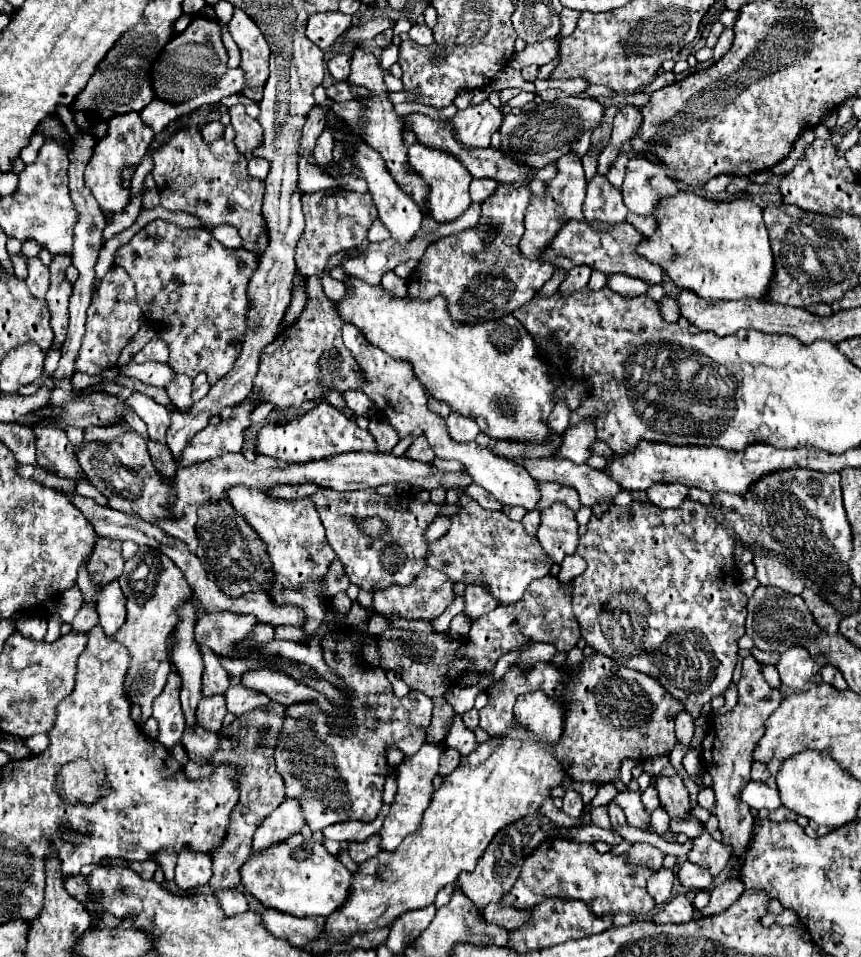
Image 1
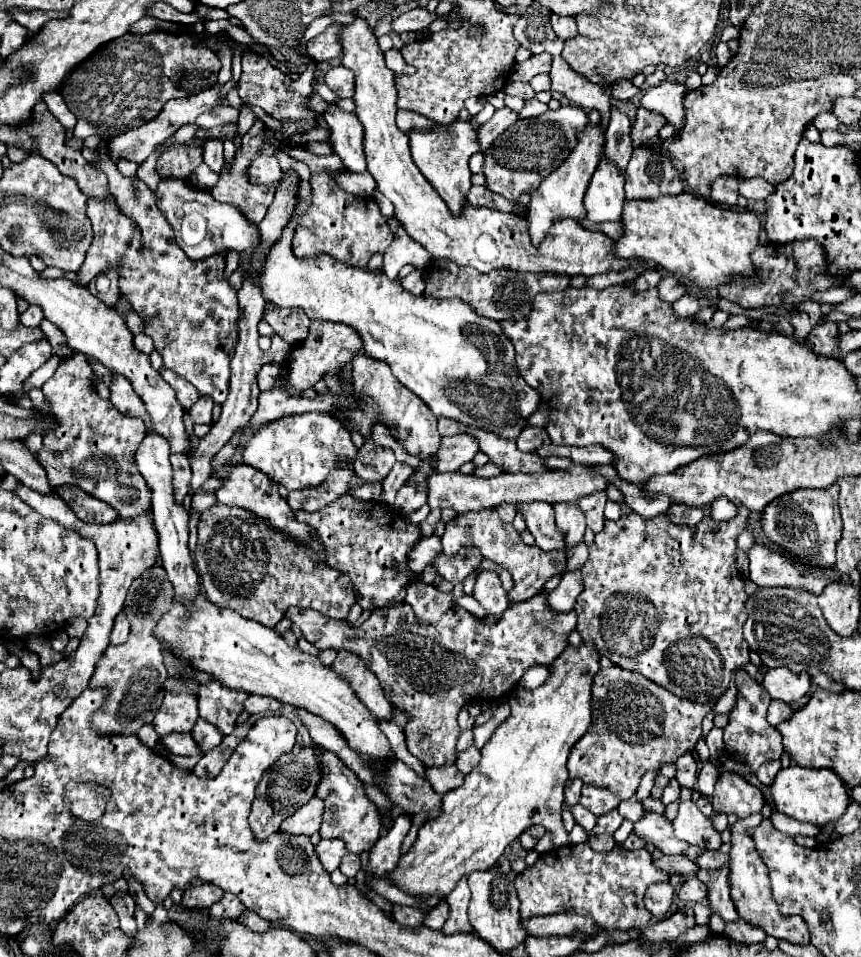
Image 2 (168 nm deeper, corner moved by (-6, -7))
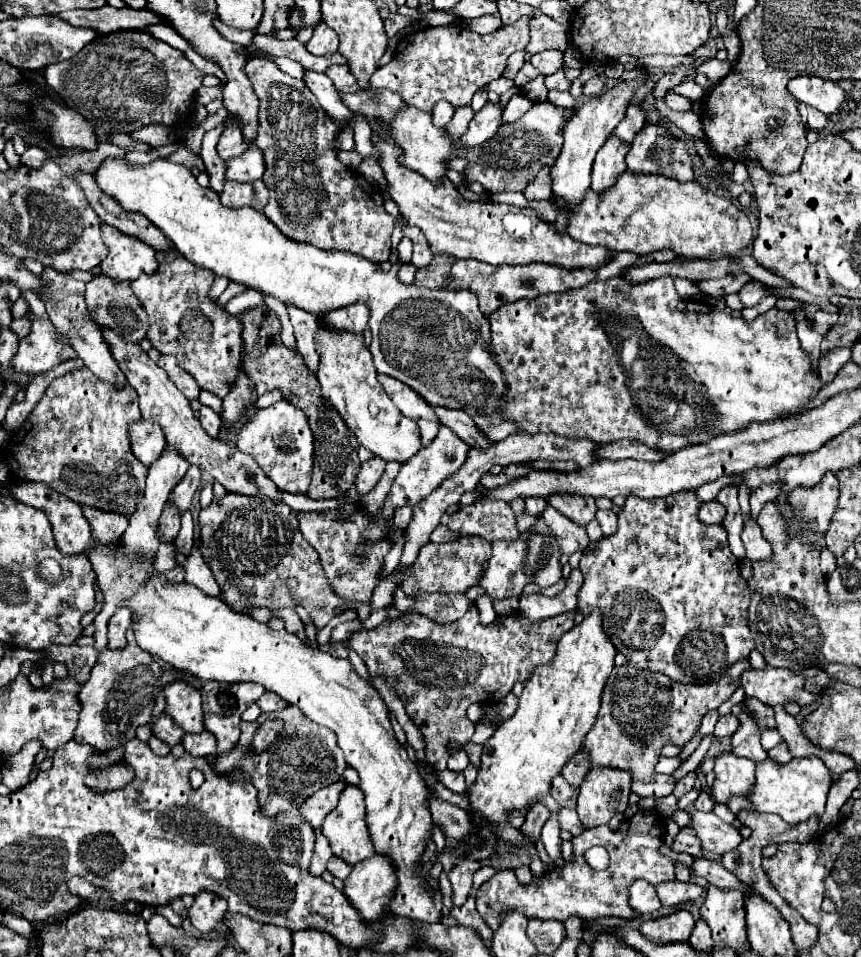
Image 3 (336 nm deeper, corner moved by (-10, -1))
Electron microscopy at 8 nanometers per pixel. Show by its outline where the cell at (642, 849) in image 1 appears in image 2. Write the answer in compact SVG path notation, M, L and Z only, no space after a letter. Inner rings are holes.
M664 855L662 859L654 861L654 865L658 865L658 869L666 871L666 873L678 873L678 875L696 875L700 871L700 867L690 861L686 855Z

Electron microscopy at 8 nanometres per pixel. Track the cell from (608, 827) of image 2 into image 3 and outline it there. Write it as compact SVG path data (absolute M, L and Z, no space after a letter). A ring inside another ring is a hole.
M562 809L558 821L560 821L560 827L568 829L572 835L584 833L584 825L582 825L582 821L574 809Z

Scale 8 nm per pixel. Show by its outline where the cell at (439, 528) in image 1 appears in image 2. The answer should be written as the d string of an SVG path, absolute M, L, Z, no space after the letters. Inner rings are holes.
M432 535L432 537L422 537L418 541L418 545L414 545L414 549L410 551L410 569L414 569L414 573L422 573L424 567L438 555L438 551L442 551L442 543L440 537Z

